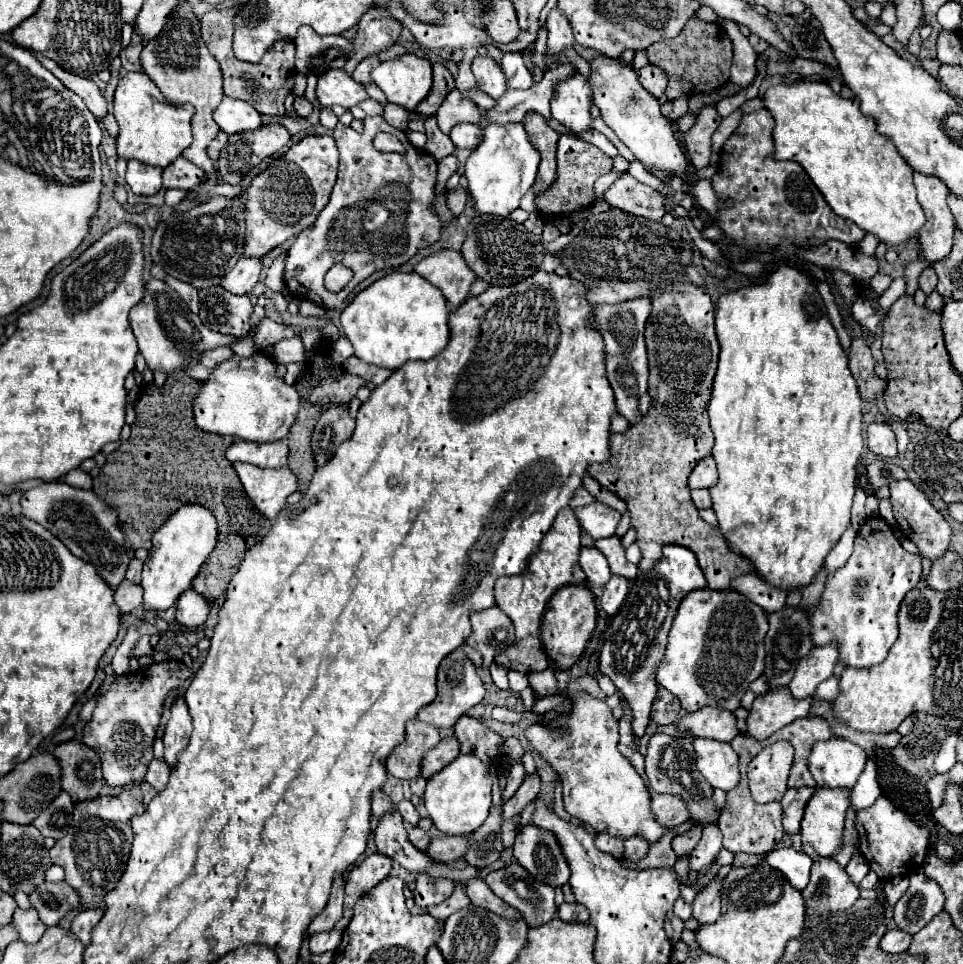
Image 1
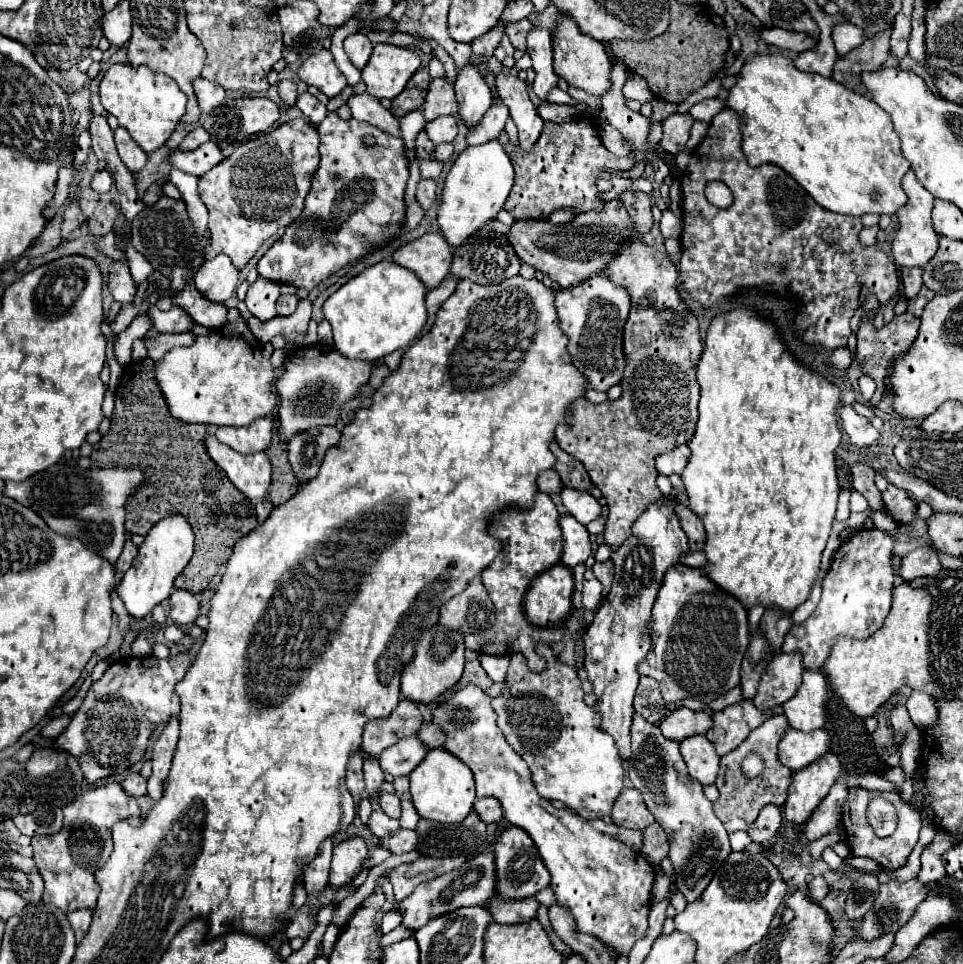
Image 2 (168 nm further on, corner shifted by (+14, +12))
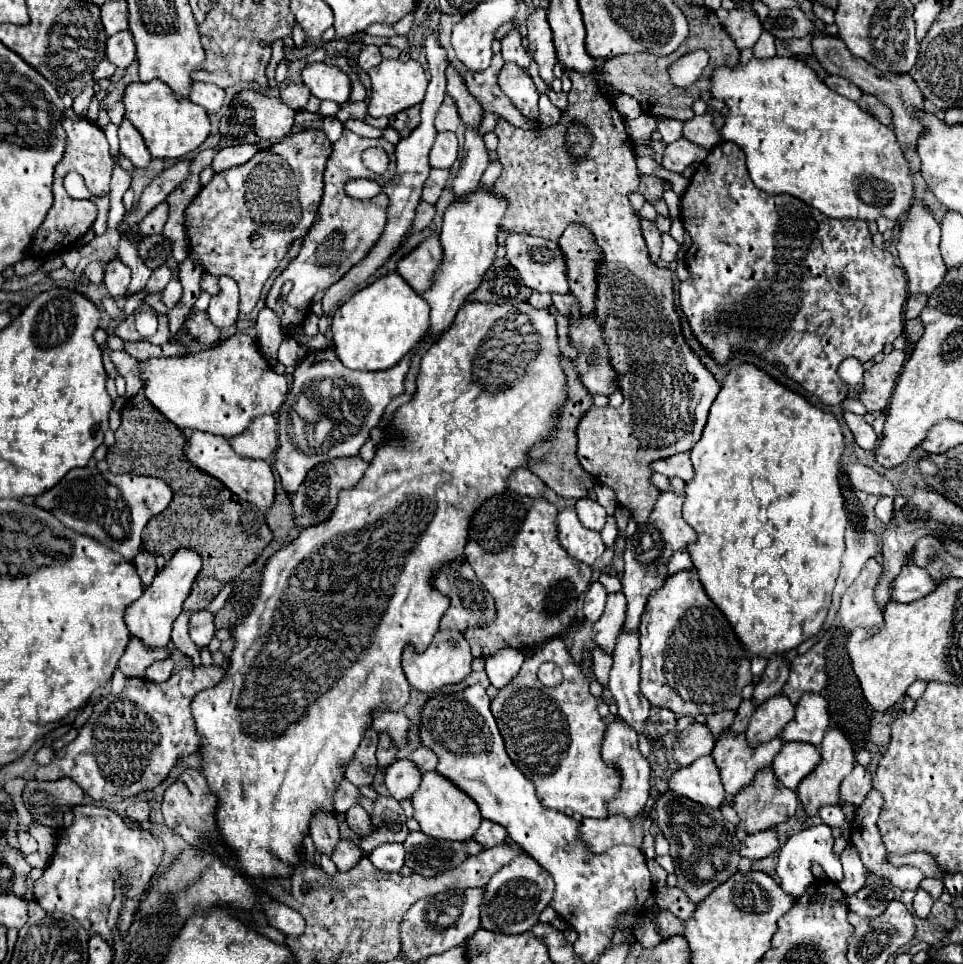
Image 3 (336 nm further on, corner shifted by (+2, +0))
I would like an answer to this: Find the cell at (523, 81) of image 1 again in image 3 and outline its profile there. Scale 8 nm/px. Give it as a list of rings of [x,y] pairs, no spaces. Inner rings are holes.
[[[512,30],[506,38],[502,38],[502,56],[506,64],[518,64],[520,68],[528,68],[532,56],[522,46],[522,36],[518,30]]]

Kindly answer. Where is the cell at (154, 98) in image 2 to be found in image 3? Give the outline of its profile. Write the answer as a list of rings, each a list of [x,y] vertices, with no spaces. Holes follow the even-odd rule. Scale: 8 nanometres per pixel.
[[[160,80],[152,82],[132,82],[126,86],[122,96],[126,118],[142,134],[146,148],[154,158],[182,158],[194,148],[198,148],[210,134],[210,120],[204,108],[172,92],[168,84]]]

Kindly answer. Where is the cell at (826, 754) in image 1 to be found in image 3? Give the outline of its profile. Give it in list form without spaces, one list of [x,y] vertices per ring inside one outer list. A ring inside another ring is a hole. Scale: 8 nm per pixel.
[[[786,742],[774,758],[772,768],[786,788],[796,790],[800,780],[810,774],[818,762],[820,750],[816,746],[810,746],[806,742]]]

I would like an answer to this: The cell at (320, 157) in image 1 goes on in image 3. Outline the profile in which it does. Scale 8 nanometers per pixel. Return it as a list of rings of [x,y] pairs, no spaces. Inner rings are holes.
[[[306,128],[298,134],[286,136],[282,142],[260,150],[248,160],[244,166],[236,166],[214,174],[212,180],[198,192],[194,202],[186,210],[186,232],[190,238],[190,246],[194,256],[202,262],[204,270],[212,276],[232,276],[240,286],[240,312],[250,314],[256,300],[260,298],[262,286],[272,274],[272,270],[286,256],[290,244],[296,238],[304,238],[314,224],[316,210],[320,206],[324,184],[322,174],[326,168],[326,160],[332,152],[332,144],[328,142],[322,130]]]

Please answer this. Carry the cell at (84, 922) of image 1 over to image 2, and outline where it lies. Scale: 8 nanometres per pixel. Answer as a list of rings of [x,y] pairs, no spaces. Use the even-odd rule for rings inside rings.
[[[90,910],[70,912],[70,914],[68,914],[68,920],[70,920],[70,924],[72,924],[74,932],[76,932],[76,942],[80,942],[80,940],[86,936],[88,928],[90,928],[90,922],[92,922],[92,912],[90,912]]]

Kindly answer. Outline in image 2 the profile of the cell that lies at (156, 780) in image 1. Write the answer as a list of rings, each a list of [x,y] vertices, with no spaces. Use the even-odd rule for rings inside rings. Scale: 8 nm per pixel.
[[[132,772],[132,774],[122,782],[122,788],[128,790],[128,794],[134,796],[134,798],[146,796],[146,780],[144,780],[138,772]]]

